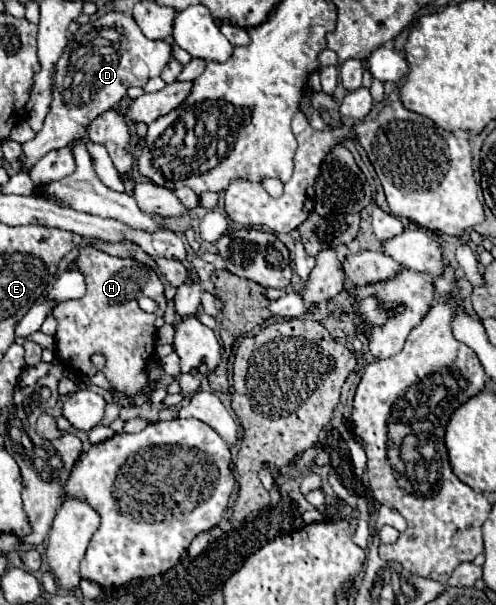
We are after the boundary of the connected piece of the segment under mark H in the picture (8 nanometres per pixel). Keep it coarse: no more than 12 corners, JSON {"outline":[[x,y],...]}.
{"outline":[[92,245],[66,269],[86,293],[60,301],[56,357],[104,375],[130,397],[150,393],[146,365],[166,311],[154,269]]}

